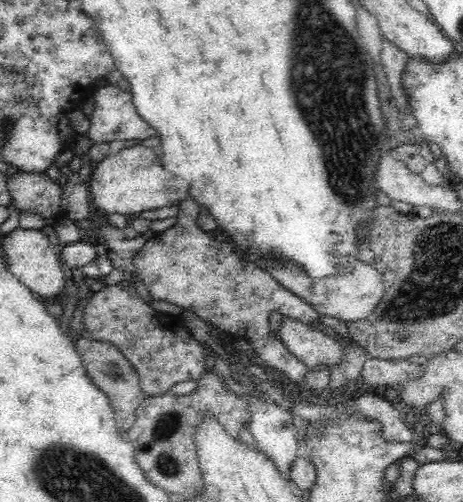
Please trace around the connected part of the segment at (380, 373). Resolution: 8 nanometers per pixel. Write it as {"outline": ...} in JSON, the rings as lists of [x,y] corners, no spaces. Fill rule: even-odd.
{"outline":[[[369,357],[361,369],[364,386],[390,386],[407,381],[408,378],[422,377],[424,366],[417,360],[387,359]]]}

